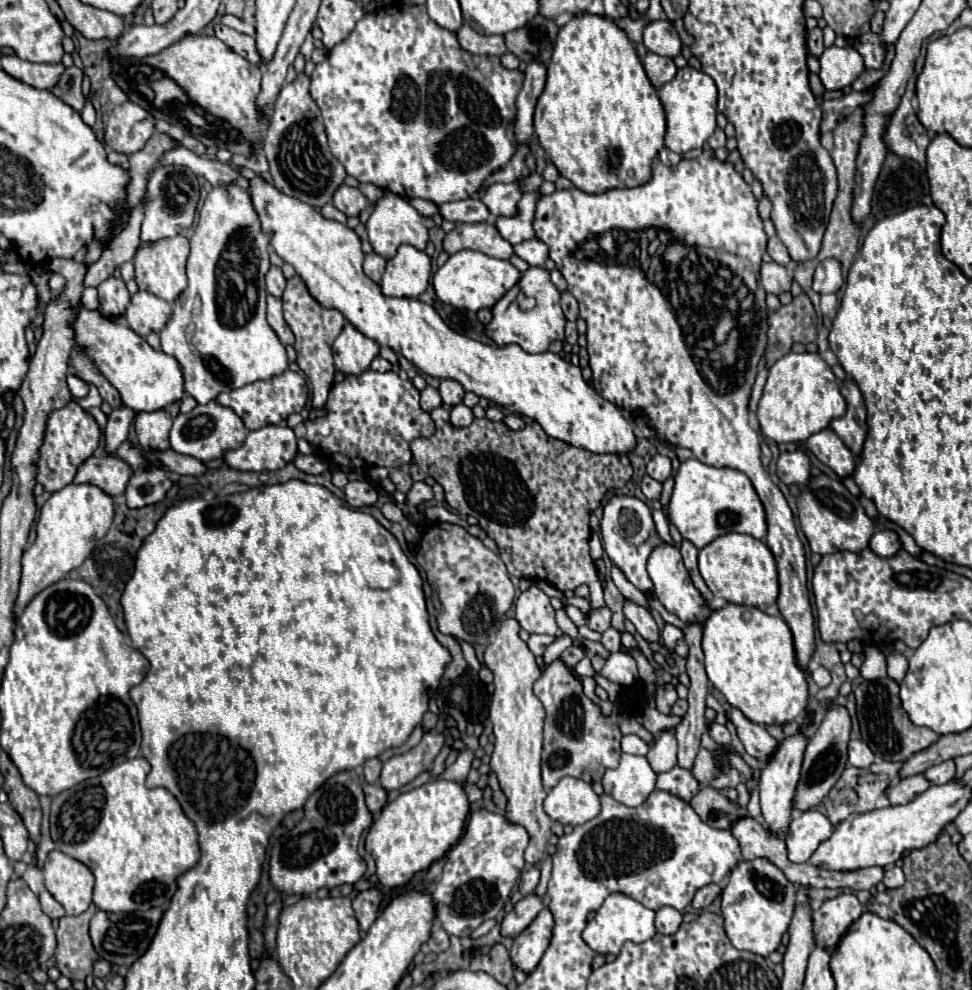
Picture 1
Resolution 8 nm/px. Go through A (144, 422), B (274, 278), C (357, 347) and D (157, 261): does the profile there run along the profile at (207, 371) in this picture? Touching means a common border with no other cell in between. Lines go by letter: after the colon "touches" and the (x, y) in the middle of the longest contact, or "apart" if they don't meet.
A: apart
B: touches (265, 279)
C: apart
D: touches (185, 271)

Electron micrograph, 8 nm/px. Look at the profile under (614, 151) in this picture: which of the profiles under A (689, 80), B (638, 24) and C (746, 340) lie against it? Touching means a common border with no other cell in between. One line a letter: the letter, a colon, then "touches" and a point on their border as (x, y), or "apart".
A: touches (664, 115)
B: touches (625, 33)
C: touches (618, 187)

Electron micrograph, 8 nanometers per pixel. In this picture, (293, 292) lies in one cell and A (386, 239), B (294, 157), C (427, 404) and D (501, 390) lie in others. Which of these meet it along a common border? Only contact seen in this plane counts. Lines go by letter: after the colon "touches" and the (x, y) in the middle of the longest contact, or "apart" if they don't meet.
A: apart
B: apart
C: apart
D: touches (317, 300)

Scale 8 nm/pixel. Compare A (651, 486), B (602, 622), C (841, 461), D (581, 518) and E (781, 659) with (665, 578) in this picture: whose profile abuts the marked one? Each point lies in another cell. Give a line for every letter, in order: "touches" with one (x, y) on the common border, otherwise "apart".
A: apart
B: apart
C: apart
D: apart
E: touches (709, 616)

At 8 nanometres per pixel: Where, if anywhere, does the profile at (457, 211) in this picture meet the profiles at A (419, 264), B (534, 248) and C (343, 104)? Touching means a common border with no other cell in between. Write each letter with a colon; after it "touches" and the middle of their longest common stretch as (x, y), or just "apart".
A: apart
B: apart
C: touches (454, 200)

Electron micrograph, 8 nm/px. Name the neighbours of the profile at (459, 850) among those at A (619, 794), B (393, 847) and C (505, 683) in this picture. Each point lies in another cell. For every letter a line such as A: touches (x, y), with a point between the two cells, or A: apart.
A: apart
B: touches (461, 835)
C: touches (525, 830)

